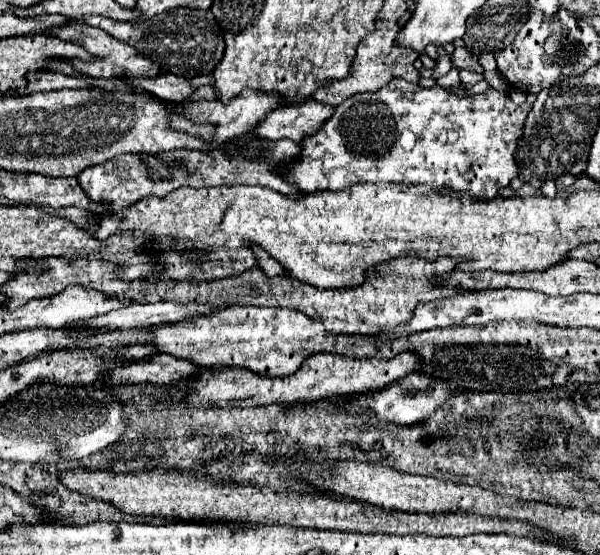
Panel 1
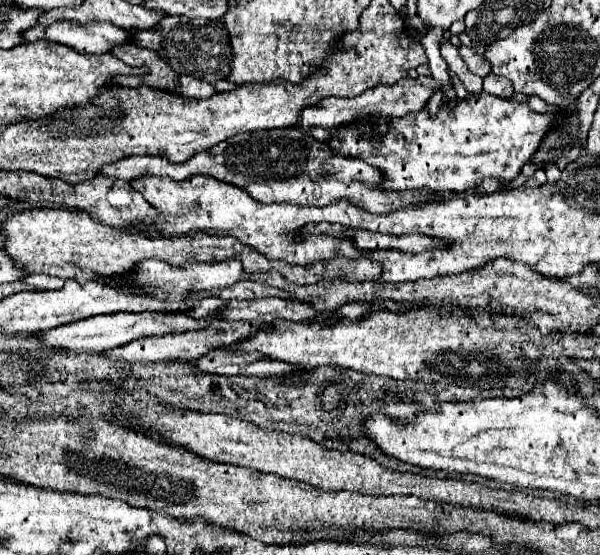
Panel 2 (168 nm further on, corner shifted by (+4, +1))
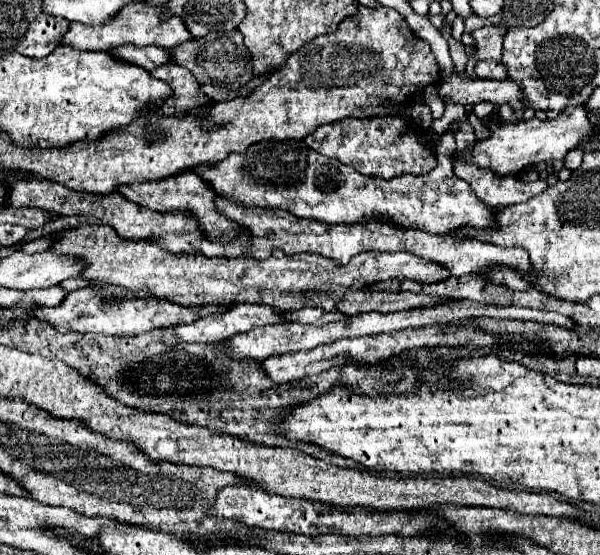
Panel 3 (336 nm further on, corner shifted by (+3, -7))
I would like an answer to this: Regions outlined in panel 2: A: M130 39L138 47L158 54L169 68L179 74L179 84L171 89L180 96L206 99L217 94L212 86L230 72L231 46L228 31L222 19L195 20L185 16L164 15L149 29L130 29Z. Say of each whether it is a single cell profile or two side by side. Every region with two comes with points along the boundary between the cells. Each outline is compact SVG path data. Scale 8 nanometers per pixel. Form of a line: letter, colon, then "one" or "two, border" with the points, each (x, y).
A: two, border (179, 75), (191, 75), (198, 79), (203, 79), (211, 85)

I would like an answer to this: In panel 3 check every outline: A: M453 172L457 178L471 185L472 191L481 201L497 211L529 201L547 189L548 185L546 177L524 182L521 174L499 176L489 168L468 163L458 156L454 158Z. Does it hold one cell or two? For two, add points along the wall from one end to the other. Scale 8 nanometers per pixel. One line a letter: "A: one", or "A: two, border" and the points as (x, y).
A: one

